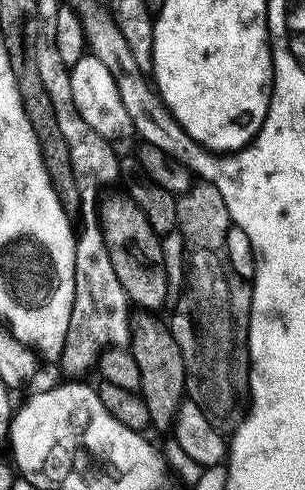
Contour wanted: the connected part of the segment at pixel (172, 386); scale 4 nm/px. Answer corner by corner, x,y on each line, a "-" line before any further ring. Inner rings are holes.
140,315
140,318
135,318
134,324
131,326
130,329
130,348
132,354
134,355
134,363
138,363
138,375
140,376
140,388
138,390
140,398
144,400
146,403
146,411
150,413
150,425
151,428
154,430
156,429
164,429
164,431
171,430
173,422
176,420
176,413
180,410
180,403
181,401
185,400
186,397
186,356
184,357
184,353
180,350
180,345
178,342
172,338
172,333
170,330
167,329
166,326
163,325
160,321
155,321
155,316
152,315

